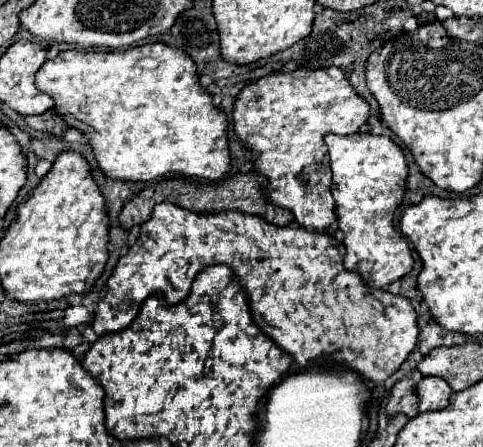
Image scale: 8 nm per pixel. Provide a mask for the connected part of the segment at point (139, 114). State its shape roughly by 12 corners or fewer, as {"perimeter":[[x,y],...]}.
{"perimeter":[[165,43],[35,75],[121,181],[231,169],[225,113]]}

